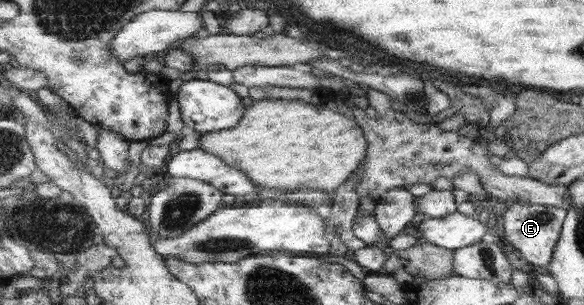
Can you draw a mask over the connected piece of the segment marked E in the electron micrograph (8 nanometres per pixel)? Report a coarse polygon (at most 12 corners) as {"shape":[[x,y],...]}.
{"shape":[[514,201],[504,235],[534,269],[548,268],[568,211]]}

